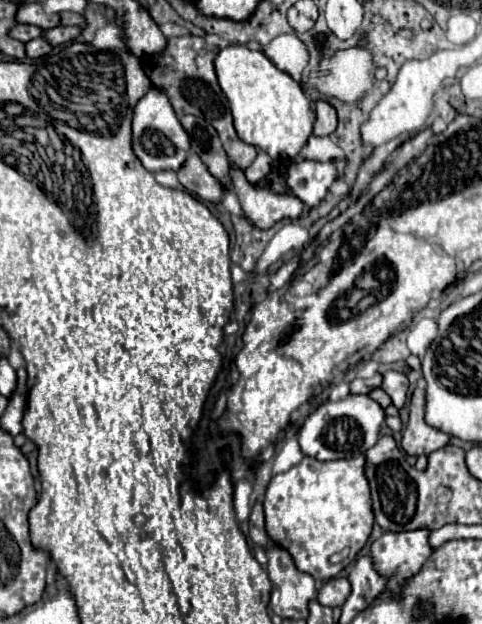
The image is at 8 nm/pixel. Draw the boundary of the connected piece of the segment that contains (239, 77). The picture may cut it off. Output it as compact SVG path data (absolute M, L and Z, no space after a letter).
M243 45L221 49L215 57L215 71L219 85L227 95L237 135L245 143L267 151L275 161L297 157L315 123L315 111L311 109L311 101L305 97L301 85L293 81L291 75L277 69L263 51L253 51Z

